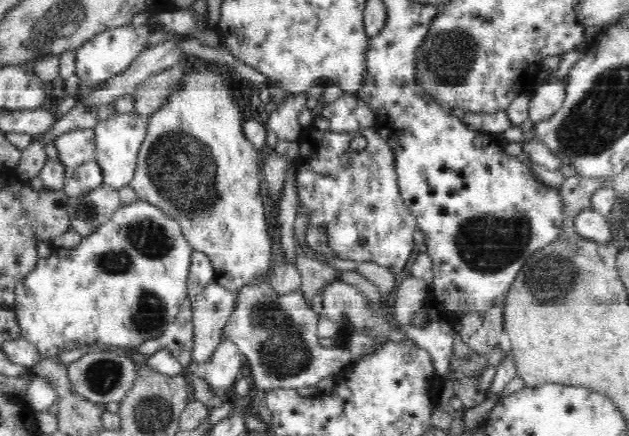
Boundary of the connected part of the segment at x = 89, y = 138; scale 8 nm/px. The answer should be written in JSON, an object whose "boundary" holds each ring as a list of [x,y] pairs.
{"boundary":[[[78,128],[59,135],[55,141],[59,160],[68,167],[76,167],[95,159],[94,128]]]}

